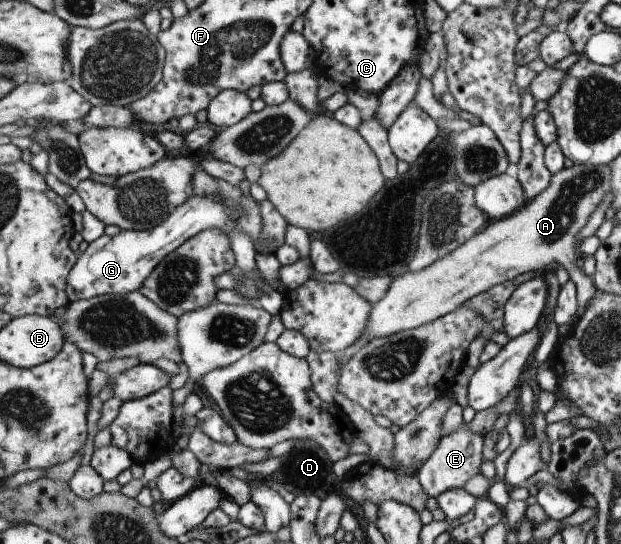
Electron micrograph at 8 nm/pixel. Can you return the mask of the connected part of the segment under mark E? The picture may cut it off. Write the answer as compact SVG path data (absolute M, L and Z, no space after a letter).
M459 429L443 438L435 452L417 472L420 483L430 497L437 497L446 490L464 487L482 470L484 462L484 437L470 429Z

